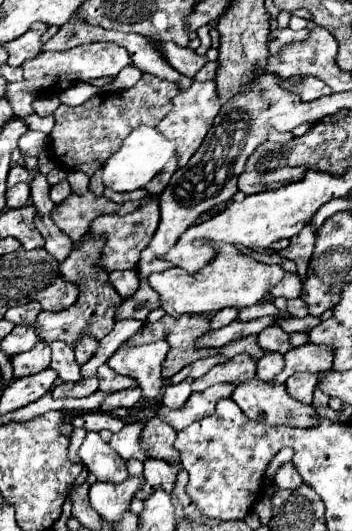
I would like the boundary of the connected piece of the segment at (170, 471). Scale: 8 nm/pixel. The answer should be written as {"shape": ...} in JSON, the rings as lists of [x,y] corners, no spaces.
{"shape":[[[148,458],[144,462],[144,478],[146,478],[146,484],[144,484],[142,490],[136,492],[136,498],[146,500],[158,488],[162,488],[166,492],[172,492],[176,474],[178,474],[178,468],[176,466],[172,466],[172,464],[164,462],[164,460],[152,460],[152,458]]]}

